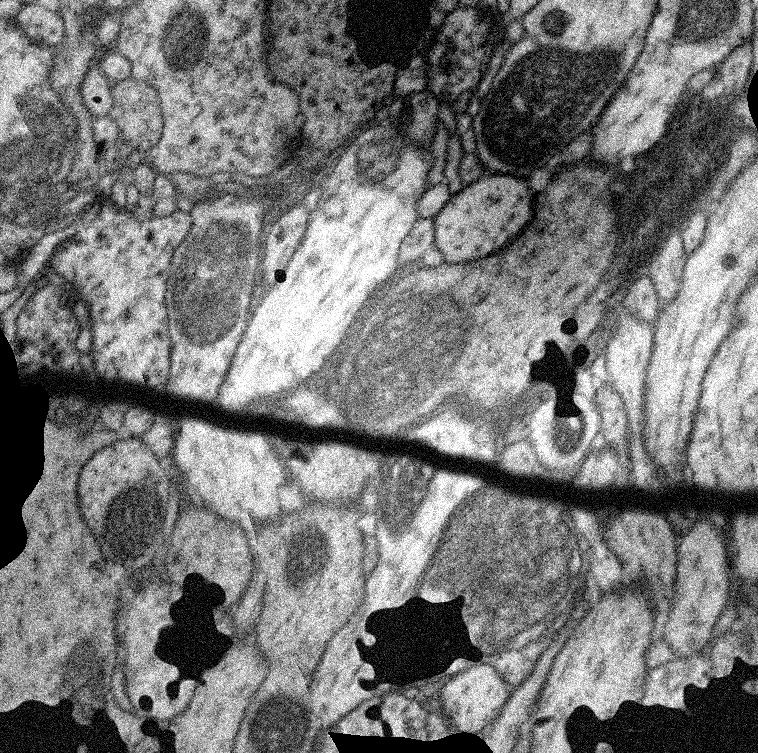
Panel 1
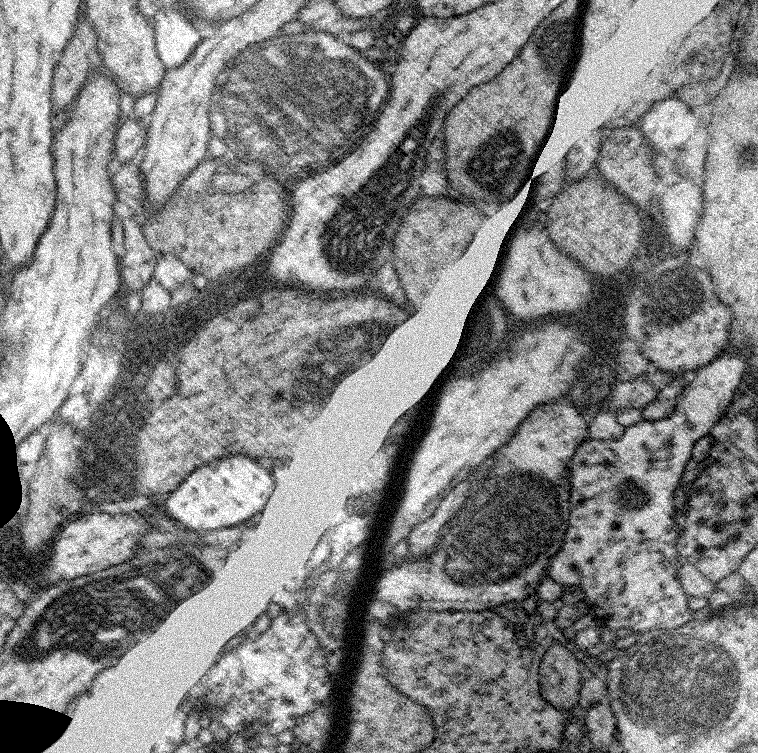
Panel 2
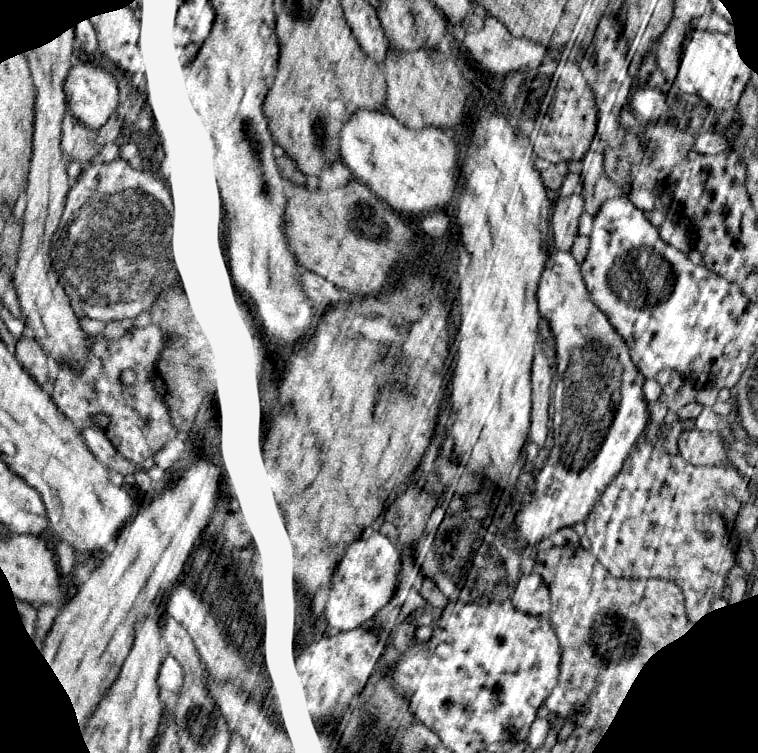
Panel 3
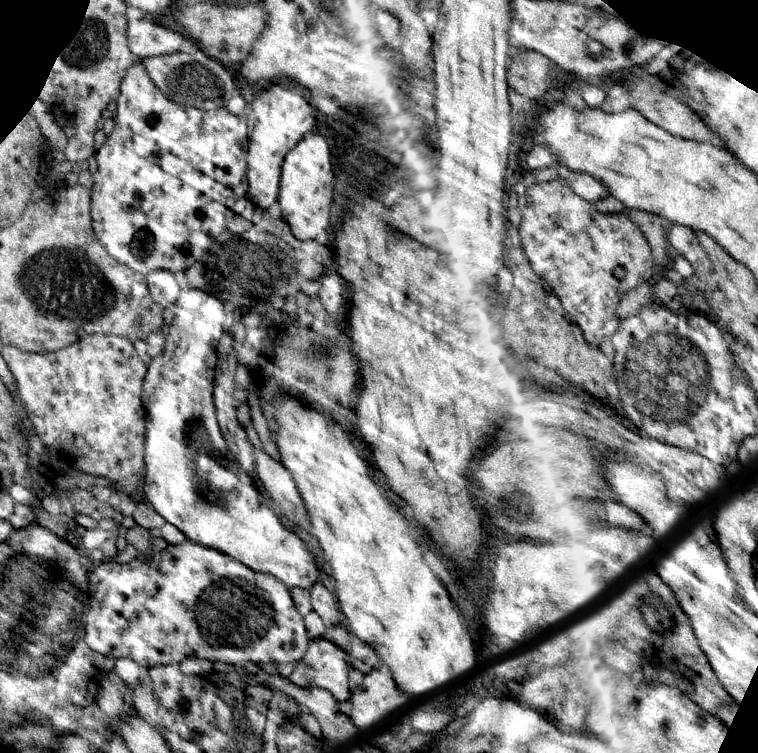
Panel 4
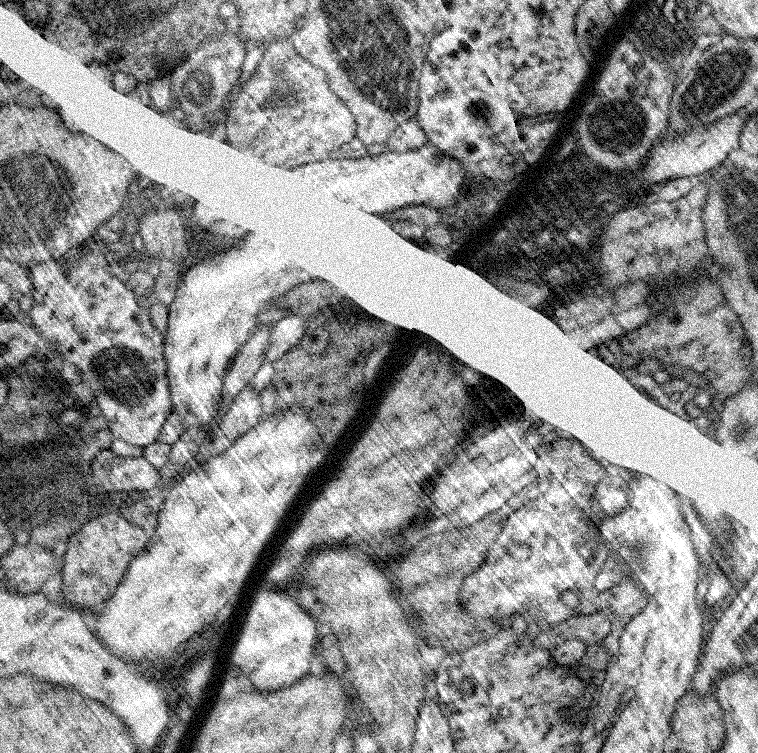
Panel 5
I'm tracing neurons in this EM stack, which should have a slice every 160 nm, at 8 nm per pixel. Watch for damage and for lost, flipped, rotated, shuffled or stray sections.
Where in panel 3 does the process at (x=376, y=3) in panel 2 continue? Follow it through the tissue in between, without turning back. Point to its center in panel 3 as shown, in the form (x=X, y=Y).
(x=92, y=94)

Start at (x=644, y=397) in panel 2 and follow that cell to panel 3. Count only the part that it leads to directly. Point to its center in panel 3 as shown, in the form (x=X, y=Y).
(x=564, y=224)

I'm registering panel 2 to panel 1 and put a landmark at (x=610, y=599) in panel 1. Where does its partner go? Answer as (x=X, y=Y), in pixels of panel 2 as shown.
(x=185, y=46)

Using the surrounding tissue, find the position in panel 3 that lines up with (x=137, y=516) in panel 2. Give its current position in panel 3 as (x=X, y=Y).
(x=323, y=649)

